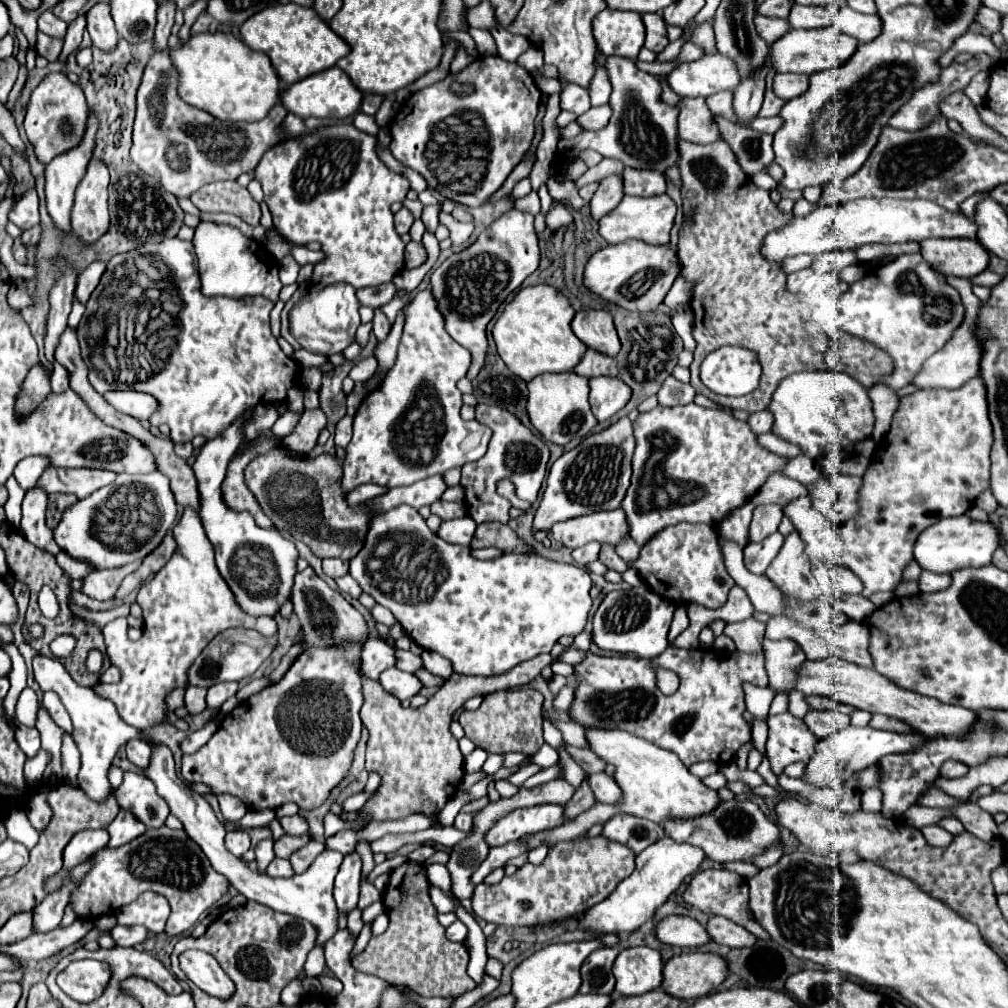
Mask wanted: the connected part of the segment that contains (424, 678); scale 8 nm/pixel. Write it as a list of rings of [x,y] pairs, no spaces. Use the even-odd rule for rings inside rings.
[[[425,668],[418,670],[415,676],[423,683],[424,687],[441,687],[446,682],[446,680],[428,672]]]

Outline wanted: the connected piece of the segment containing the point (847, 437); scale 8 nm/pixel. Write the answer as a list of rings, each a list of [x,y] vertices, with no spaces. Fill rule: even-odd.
[[[800,371],[784,377],[768,411],[774,417],[772,433],[784,441],[790,441],[802,449],[802,455],[810,459],[822,459],[824,451],[844,449],[872,435],[874,415],[868,391],[850,375],[836,371]]]

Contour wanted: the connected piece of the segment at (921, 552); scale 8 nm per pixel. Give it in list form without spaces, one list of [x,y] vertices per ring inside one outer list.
[[[968,515],[948,517],[922,531],[914,545],[914,559],[922,569],[934,573],[952,573],[964,567],[982,567],[992,561],[994,551],[1000,547],[1000,533],[990,521],[974,521]]]

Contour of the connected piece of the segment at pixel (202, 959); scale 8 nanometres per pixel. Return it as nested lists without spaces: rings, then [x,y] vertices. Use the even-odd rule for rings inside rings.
[[[184,951],[180,955],[180,969],[196,987],[208,995],[228,999],[234,993],[234,983],[210,953]]]

